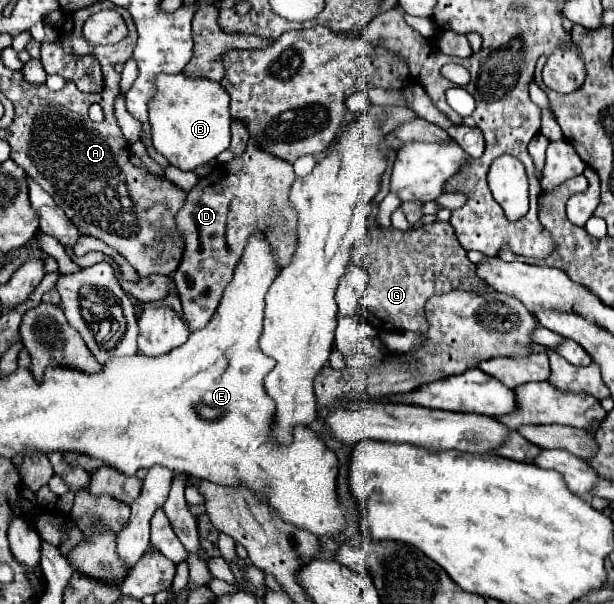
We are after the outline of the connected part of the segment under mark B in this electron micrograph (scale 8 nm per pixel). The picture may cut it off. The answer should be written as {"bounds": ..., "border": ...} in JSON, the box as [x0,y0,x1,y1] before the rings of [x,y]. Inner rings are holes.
{"bounds":[150,75,230,171],"border":[[[160,75],[156,99],[150,103],[150,125],[154,149],[180,171],[194,171],[208,165],[230,145],[228,93],[220,83],[208,79],[188,79],[184,75]]]}

